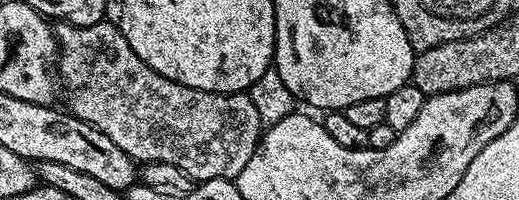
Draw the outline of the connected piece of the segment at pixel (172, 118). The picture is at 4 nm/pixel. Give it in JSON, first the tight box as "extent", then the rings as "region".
{"extent":[54,19,262,183],"region":[[[107,19],[94,23],[90,27],[60,23],[55,26],[54,32],[58,46],[58,77],[62,82],[63,92],[64,89],[68,92],[69,106],[67,105],[67,108],[70,113],[78,120],[84,120],[87,124],[92,125],[103,135],[109,136],[126,155],[132,157],[133,161],[137,163],[157,161],[158,163],[173,164],[196,183],[213,181],[219,177],[234,179],[240,174],[242,167],[246,167],[246,163],[250,163],[250,155],[254,155],[257,144],[262,137],[262,124],[258,117],[257,108],[254,107],[254,103],[251,102],[247,92],[211,93],[210,91],[198,91],[194,87],[174,83],[170,79],[166,79],[166,75],[158,75],[158,71],[154,71],[154,67],[142,63],[142,59],[138,59],[138,55],[134,55],[134,47],[130,47],[130,43],[126,43],[126,35],[122,35],[120,28]]]}

